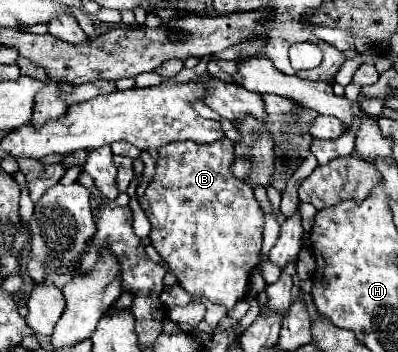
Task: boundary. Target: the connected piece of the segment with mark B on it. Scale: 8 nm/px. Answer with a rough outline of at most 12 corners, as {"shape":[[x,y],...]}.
{"shape":[[233,141],[167,143],[139,203],[193,299],[231,309],[265,217]]}

